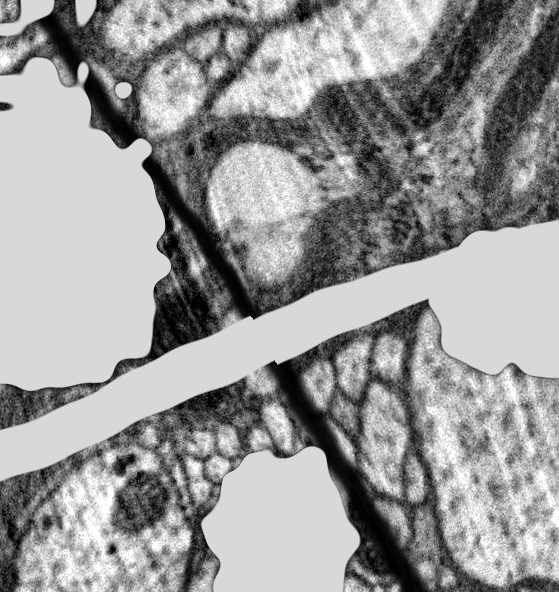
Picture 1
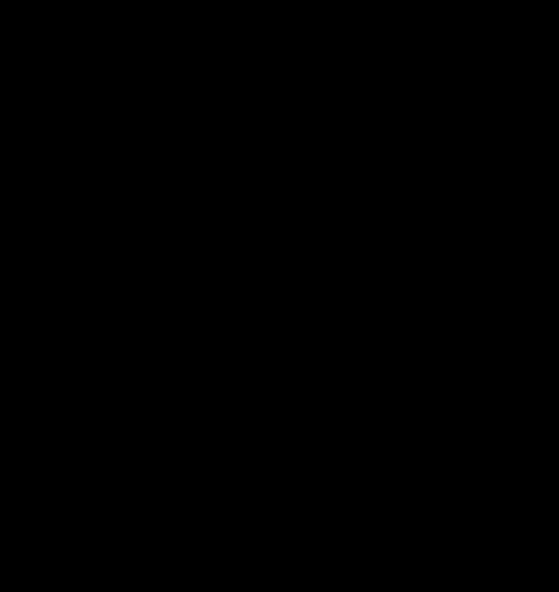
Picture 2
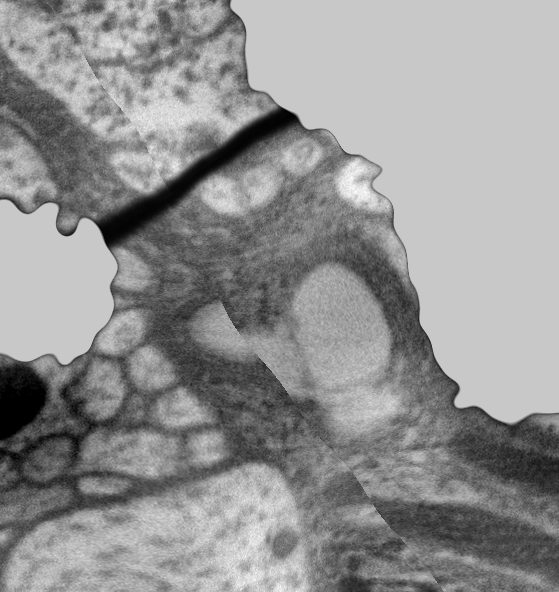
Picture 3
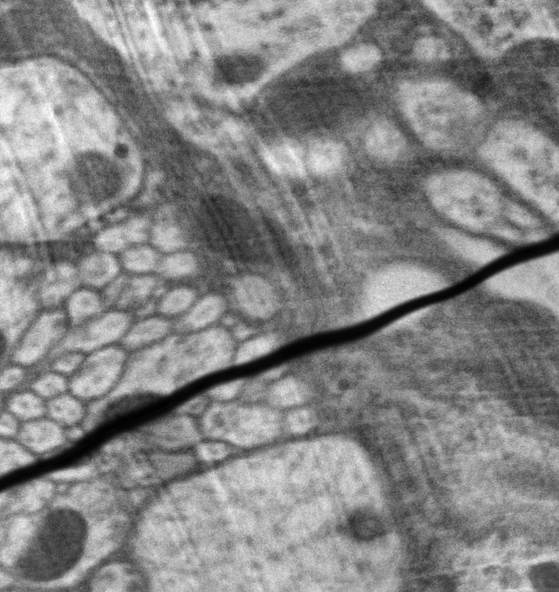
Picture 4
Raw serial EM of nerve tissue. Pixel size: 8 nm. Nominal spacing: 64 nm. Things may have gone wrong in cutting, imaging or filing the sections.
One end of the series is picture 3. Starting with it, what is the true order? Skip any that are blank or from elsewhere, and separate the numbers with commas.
3, 1, 4

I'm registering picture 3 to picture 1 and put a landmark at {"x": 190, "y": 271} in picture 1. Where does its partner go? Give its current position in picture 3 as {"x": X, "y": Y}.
{"x": 218, "y": 258}

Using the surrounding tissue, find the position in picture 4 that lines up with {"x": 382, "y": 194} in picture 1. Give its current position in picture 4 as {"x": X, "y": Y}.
{"x": 405, "y": 384}

